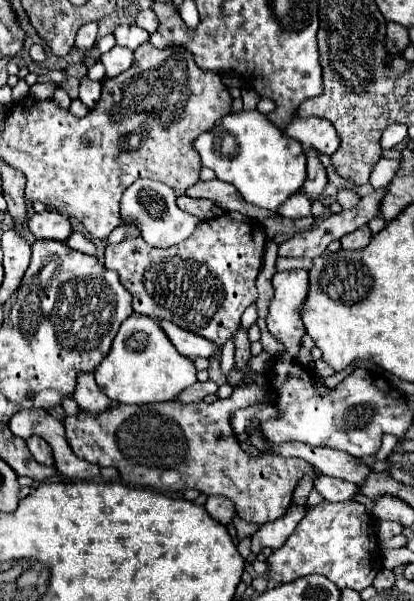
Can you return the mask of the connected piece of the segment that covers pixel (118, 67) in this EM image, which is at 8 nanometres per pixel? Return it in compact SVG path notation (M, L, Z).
M115 45L109 53L101 55L99 59L101 59L101 63L105 65L105 71L107 71L105 77L117 77L119 73L123 73L123 71L127 71L131 67L133 51Z

